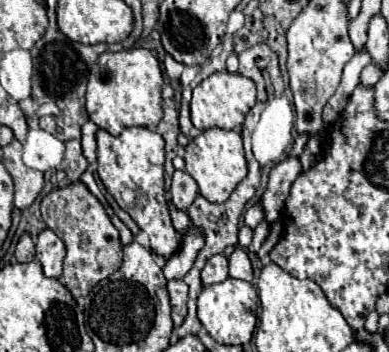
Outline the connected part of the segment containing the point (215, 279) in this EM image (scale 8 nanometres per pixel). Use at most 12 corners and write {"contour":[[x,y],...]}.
{"contour":[[212,256],[202,268],[202,286],[228,278],[228,260]]}

